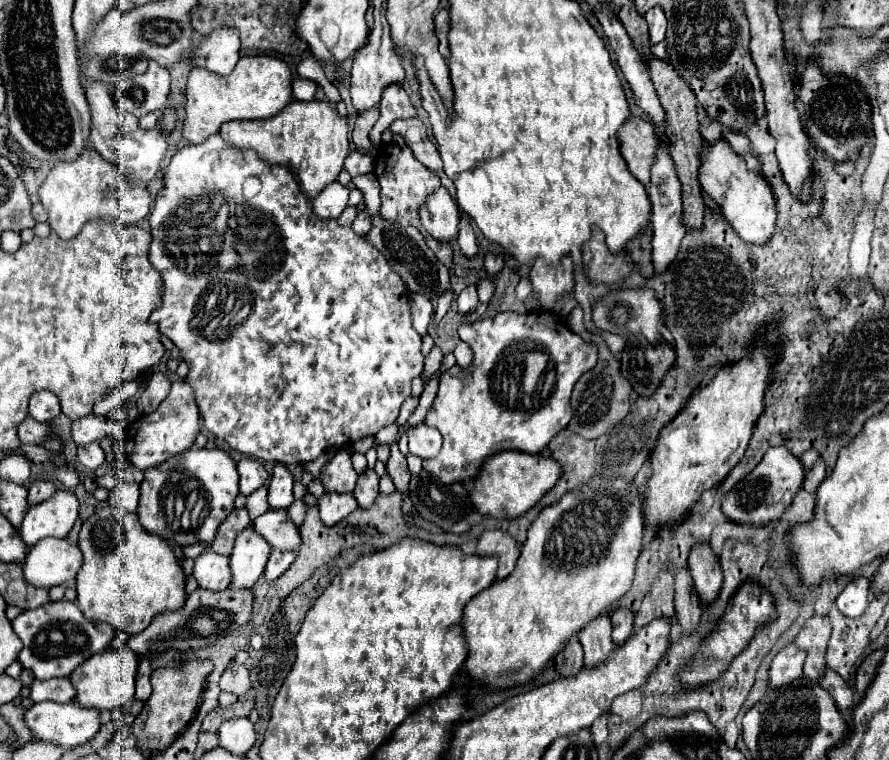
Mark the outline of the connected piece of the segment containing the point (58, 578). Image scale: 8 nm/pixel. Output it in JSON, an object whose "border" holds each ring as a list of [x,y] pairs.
{"border":[[[44,538],[32,546],[24,560],[24,576],[32,586],[52,588],[74,580],[82,566],[82,552],[66,538]]]}

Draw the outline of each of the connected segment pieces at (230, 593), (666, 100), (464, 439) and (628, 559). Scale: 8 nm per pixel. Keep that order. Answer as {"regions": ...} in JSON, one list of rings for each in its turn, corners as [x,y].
{"regions":[[[[228,586],[226,590],[212,592],[204,588],[196,588],[192,594],[188,594],[186,604],[180,610],[158,614],[146,630],[140,634],[130,636],[128,646],[140,656],[148,658],[152,668],[164,668],[172,666],[172,654],[182,652],[186,648],[204,648],[206,644],[214,642],[216,638],[222,638],[236,626],[242,626],[252,616],[252,592],[244,588]]],[[[650,58],[648,70],[650,70],[652,82],[658,90],[660,102],[666,110],[666,130],[668,130],[668,138],[670,138],[670,154],[674,158],[678,178],[682,180],[682,186],[684,186],[684,222],[688,228],[700,228],[700,222],[704,218],[704,200],[702,200],[702,188],[698,182],[698,164],[700,164],[700,152],[702,152],[704,140],[698,130],[698,102],[696,102],[696,96],[692,94],[690,86],[680,78],[680,74],[676,74],[676,70],[672,70],[672,66],[668,66],[666,60]]],[[[498,312],[494,318],[460,326],[458,334],[472,348],[474,358],[470,366],[452,366],[442,374],[438,394],[424,420],[430,426],[436,426],[442,434],[442,448],[436,458],[424,460],[424,470],[436,474],[444,484],[472,480],[482,462],[496,452],[520,450],[526,454],[538,454],[538,450],[546,448],[548,442],[568,426],[572,418],[572,388],[584,372],[592,370],[598,358],[598,348],[586,344],[554,312]]],[[[610,478],[600,482],[598,488],[592,486],[582,486],[582,488],[574,488],[570,492],[566,492],[558,502],[546,506],[538,520],[532,522],[530,530],[528,530],[528,538],[522,546],[522,554],[518,558],[518,564],[514,568],[514,572],[510,576],[506,576],[500,582],[492,582],[486,590],[482,590],[480,594],[476,594],[464,608],[464,636],[468,642],[468,658],[466,658],[466,668],[468,668],[468,676],[476,682],[476,684],[484,684],[484,688],[488,690],[502,690],[502,688],[512,688],[512,686],[520,686],[520,684],[528,684],[532,682],[548,664],[548,660],[556,658],[556,654],[562,650],[564,642],[572,636],[578,634],[578,630],[582,630],[588,622],[592,622],[594,618],[598,618],[604,610],[612,608],[612,604],[618,602],[618,598],[630,588],[632,580],[634,580],[634,572],[636,572],[636,560],[640,556],[642,550],[642,534],[644,530],[644,518],[642,518],[642,494],[640,490],[628,482],[626,478]]]]}

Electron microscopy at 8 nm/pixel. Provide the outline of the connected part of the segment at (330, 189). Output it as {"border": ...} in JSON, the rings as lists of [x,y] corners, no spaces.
{"border":[[[332,182],[332,186],[326,186],[314,200],[314,212],[320,218],[338,218],[342,210],[348,206],[348,194],[350,190],[342,186],[340,182]]]}

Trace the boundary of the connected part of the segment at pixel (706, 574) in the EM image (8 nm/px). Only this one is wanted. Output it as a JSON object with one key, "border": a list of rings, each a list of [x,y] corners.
{"border":[[[708,542],[694,544],[694,548],[690,550],[688,568],[694,578],[694,586],[696,586],[700,600],[704,604],[714,602],[714,598],[718,598],[718,590],[720,590],[722,568],[720,568],[718,556],[712,552]]]}

